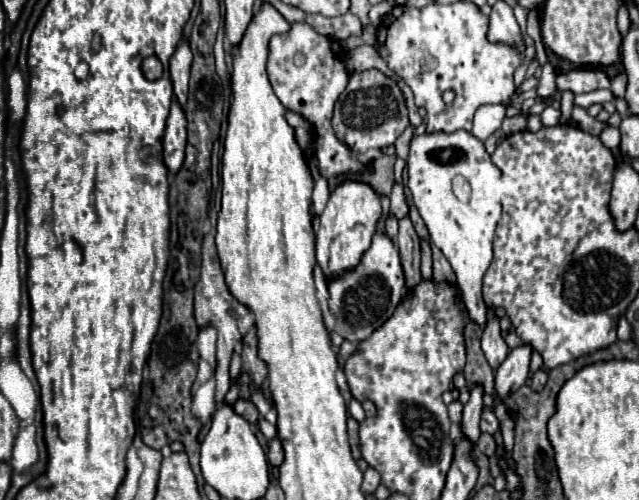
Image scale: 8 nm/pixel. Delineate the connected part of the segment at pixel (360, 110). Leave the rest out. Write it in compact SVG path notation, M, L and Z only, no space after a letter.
M366 70L360 74L354 72L348 80L346 90L338 98L332 116L332 126L338 140L360 154L370 148L380 150L394 144L394 140L404 132L408 124L408 110L398 84L378 70Z

